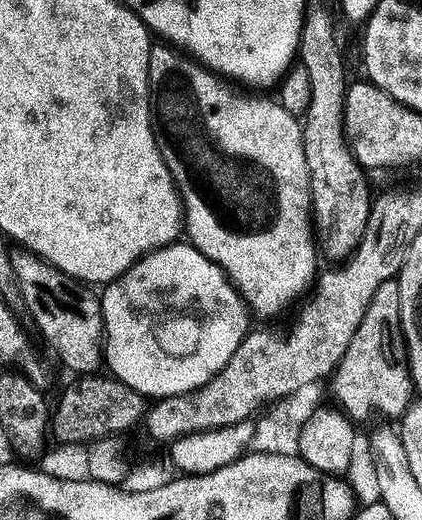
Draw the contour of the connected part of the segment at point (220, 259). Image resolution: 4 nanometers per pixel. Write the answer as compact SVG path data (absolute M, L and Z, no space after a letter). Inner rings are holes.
M169 44L158 45L155 45L150 51L150 105L152 107L154 137L158 139L160 152L168 164L174 183L178 185L179 194L182 195L185 233L188 238L190 234L189 241L200 253L208 256L208 260L215 262L228 275L230 283L241 292L246 305L250 307L257 317L259 314L262 318L274 318L277 314L284 313L297 298L303 297L302 299L305 299L320 274L320 269L318 270L320 254L316 249L315 233L313 236L310 228L310 218L312 219L312 179L308 156L306 155L303 123L294 118L292 112L288 112L282 107L281 101L274 99L273 102L272 99L266 98L270 96L263 96L258 92L247 92L245 89L239 88L235 83L223 78L222 75L214 73L207 66L203 66L189 53Z

